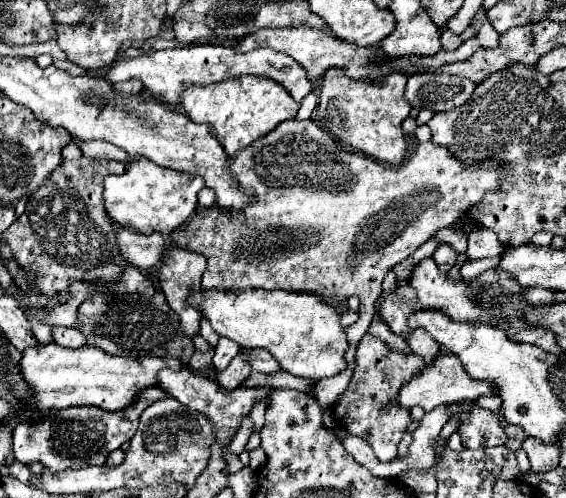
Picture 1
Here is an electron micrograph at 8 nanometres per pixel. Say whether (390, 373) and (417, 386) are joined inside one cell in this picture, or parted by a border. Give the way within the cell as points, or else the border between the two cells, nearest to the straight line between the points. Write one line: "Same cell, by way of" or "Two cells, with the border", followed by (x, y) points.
Two cells, with the border (389, 403), (396, 397), (397, 390), (400, 390), (400, 387), (405, 382), (408, 382), (409, 378), (413, 377), (413, 374), (419, 373), (427, 366)

